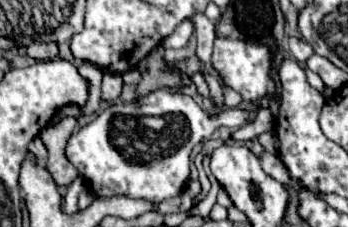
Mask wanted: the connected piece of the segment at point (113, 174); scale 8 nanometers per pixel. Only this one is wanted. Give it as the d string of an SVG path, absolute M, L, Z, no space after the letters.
M159 89L143 99L135 99L125 105L109 105L105 111L97 115L95 121L81 127L79 133L71 135L67 143L67 159L75 165L75 169L91 183L91 191L97 197L111 195L129 195L143 197L151 203L159 205L163 199L179 195L185 189L189 179L189 155L193 145L201 143L207 135L211 135L217 127L243 127L247 121L253 121L257 111L253 107L235 107L223 109L217 117L205 113L191 97L181 93L171 93L167 89Z

